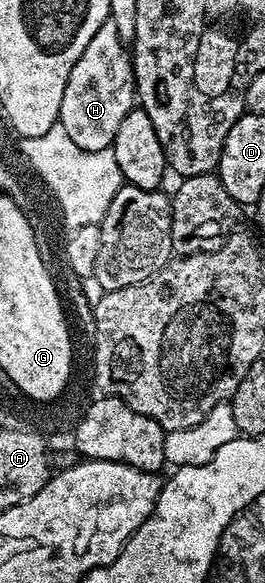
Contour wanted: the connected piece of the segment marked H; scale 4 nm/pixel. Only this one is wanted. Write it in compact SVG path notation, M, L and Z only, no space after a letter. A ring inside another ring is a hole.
M112 19L105 21L99 31L95 31L91 43L83 47L83 55L71 67L71 75L67 75L67 87L63 87L63 103L61 104L61 115L59 123L67 135L71 135L71 140L78 147L83 147L83 151L103 151L110 148L115 139L115 131L119 123L135 107L135 82L133 80L133 63L130 50L126 42L121 40L121 32Z

